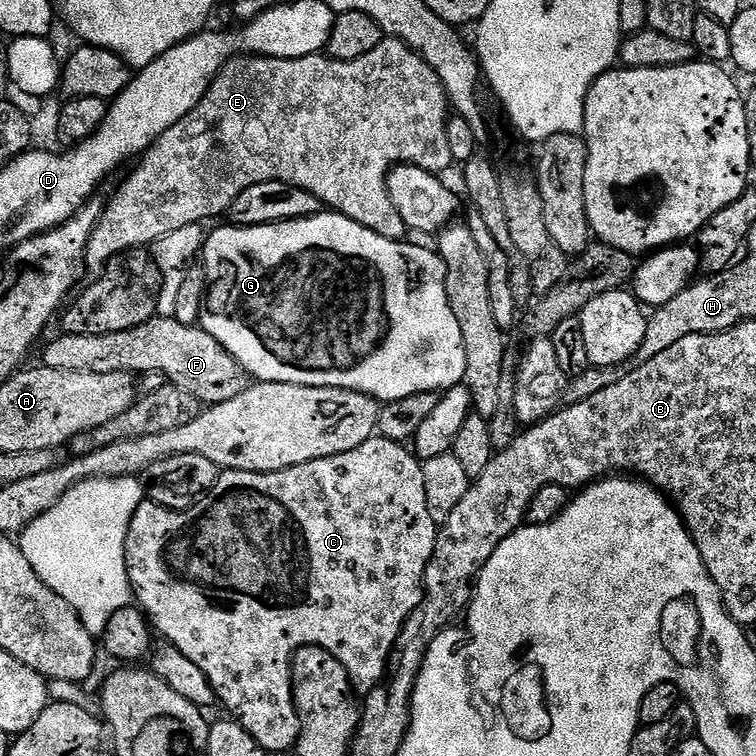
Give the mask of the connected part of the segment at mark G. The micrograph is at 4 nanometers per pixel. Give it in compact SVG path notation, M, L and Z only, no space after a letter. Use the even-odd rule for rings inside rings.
M331 210L321 211L319 216L307 216L305 220L284 220L280 224L263 224L262 226L250 226L249 228L223 227L216 228L213 232L209 231L204 241L202 267L206 287L204 290L204 308L200 311L198 324L199 327L206 330L206 334L210 334L214 338L218 338L218 342L222 342L225 350L244 367L244 371L248 373L253 381L266 384L301 384L311 388L345 388L346 390L366 394L377 402L410 398L410 394L422 394L423 392L443 394L450 388L463 385L464 375L466 374L466 346L462 346L462 330L458 327L458 318L454 318L454 310L450 310L450 302L446 298L446 270L444 269L444 259L440 256L439 251L432 249L431 252L430 249L423 248L420 244L408 244L407 239L391 240L390 238L382 238L382 234L374 234L374 230L366 230L366 226L362 226L358 222L354 222L350 218L341 216L340 213Z

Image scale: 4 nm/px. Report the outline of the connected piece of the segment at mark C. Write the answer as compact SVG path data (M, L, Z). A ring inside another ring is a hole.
M377 434L346 454L306 462L281 472L221 471L215 486L197 504L181 512L151 502L140 504L138 510L134 510L134 518L126 534L126 566L135 603L142 609L151 627L159 635L161 632L164 635L161 637L167 643L182 650L182 654L186 654L186 658L190 658L190 662L194 662L194 666L206 674L206 682L210 682L217 701L228 707L227 715L247 730L254 742L258 742L258 746L265 748L268 753L291 753L300 733L292 697L293 654L302 646L318 646L342 662L357 693L372 692L379 684L381 687L386 680L388 659L398 642L402 626L424 597L424 575L434 554L437 531L438 525L434 518L430 518L430 506L426 506L423 463L405 445L395 444Z

